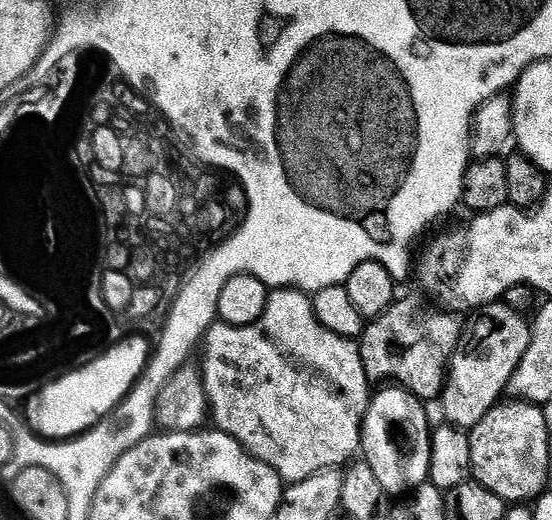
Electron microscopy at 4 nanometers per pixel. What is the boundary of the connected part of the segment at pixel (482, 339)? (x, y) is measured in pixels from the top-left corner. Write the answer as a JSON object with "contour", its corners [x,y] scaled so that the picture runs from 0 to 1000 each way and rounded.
{"contour":[[[917,581],[882,585],[855,602],[857,617],[841,625],[835,656],[821,677],[795,777],[806,783],[804,806],[822,823],[862,819],[917,760],[926,719],[940,704],[962,644],[962,623]]]}

